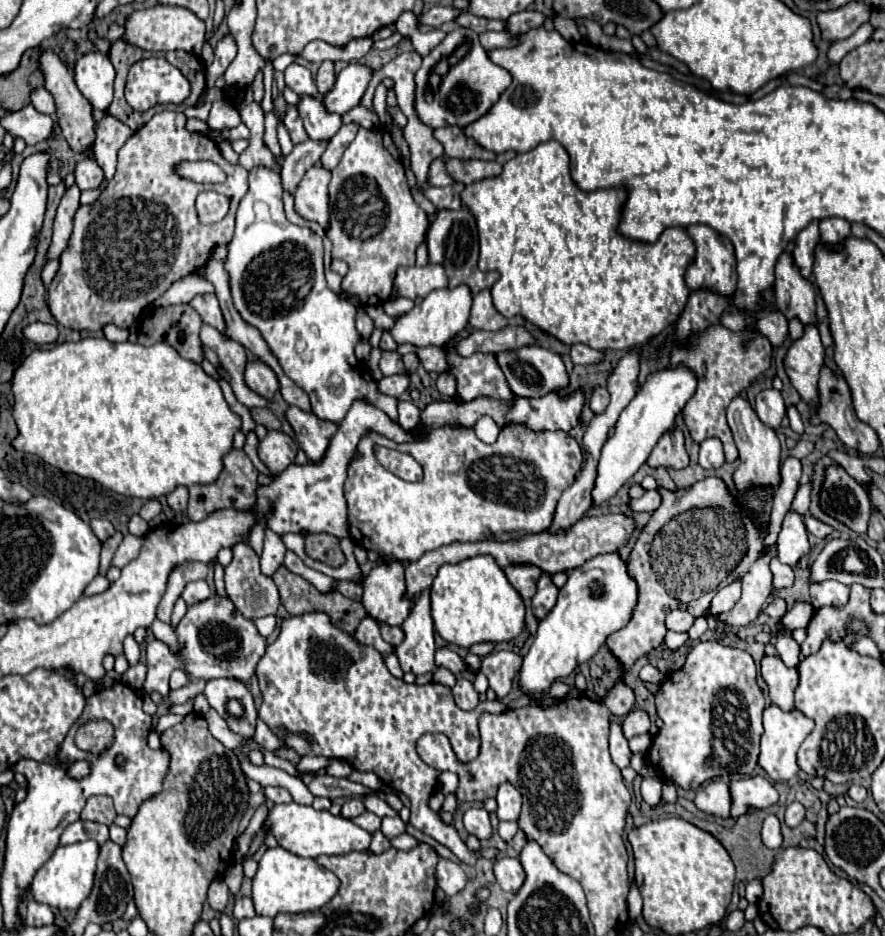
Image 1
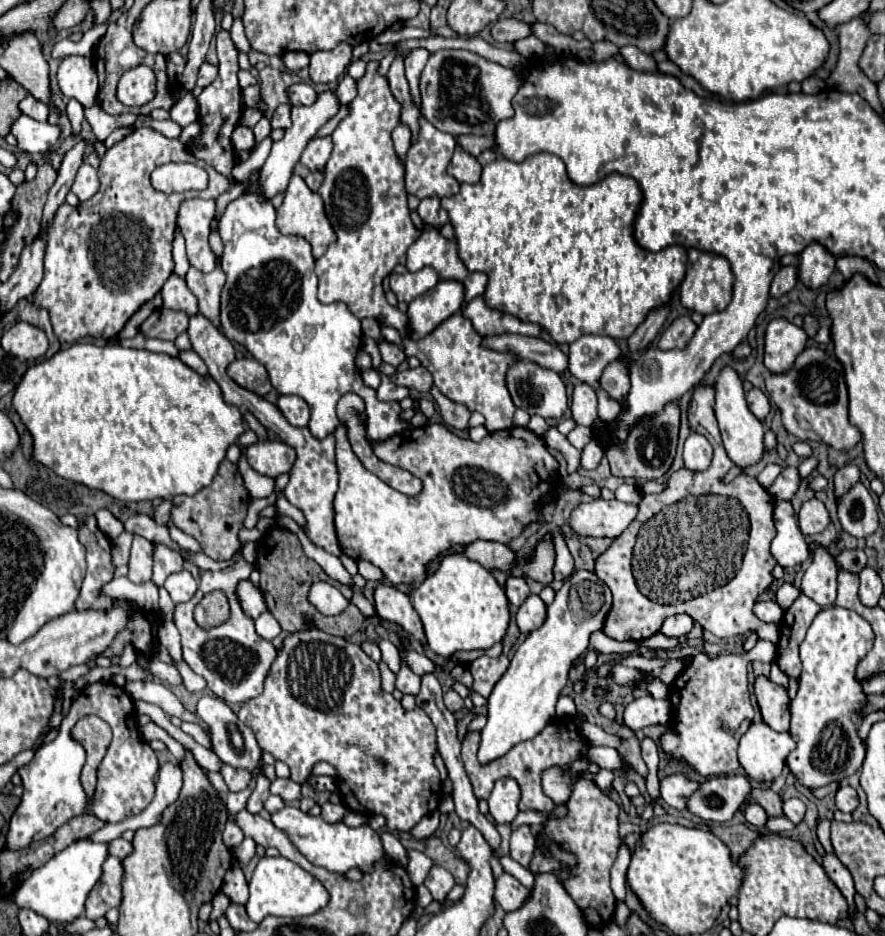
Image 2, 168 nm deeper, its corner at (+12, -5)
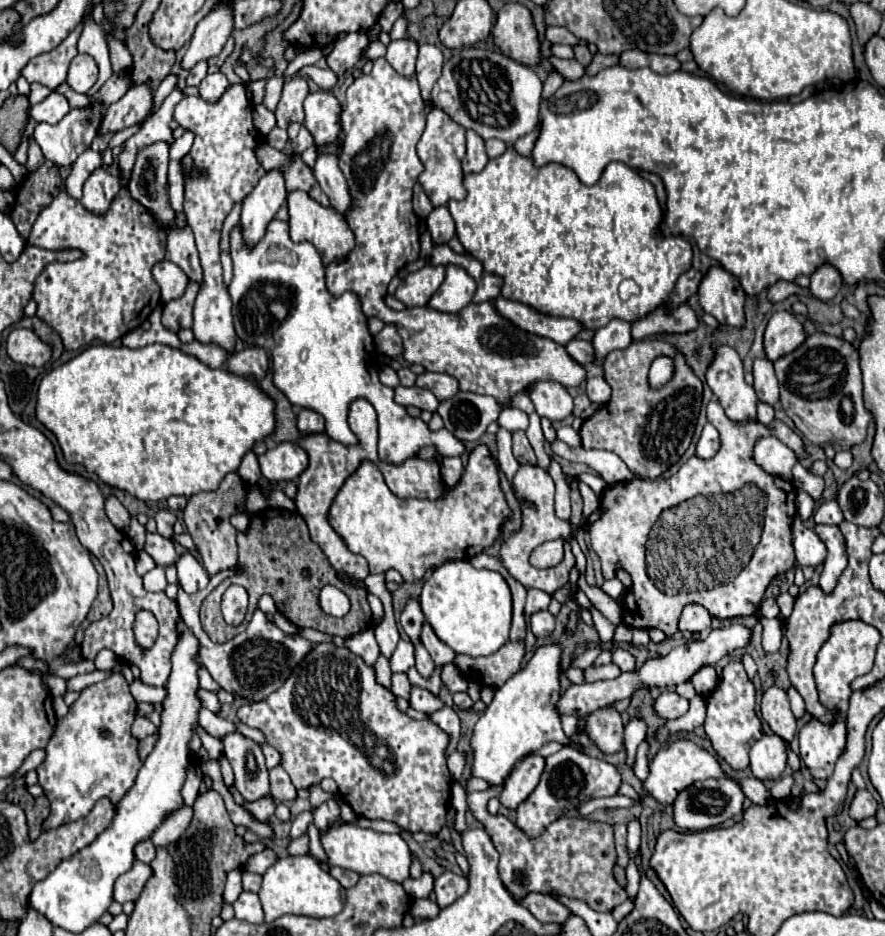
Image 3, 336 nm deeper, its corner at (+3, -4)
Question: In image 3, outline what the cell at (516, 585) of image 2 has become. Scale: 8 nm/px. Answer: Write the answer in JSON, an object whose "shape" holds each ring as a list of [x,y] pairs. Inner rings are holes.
{"shape":[[[529,588],[527,590],[527,604],[525,604],[525,614],[531,616],[533,612],[537,610],[545,610],[549,606],[549,600],[551,596],[545,594],[543,590],[535,590],[535,588]]]}

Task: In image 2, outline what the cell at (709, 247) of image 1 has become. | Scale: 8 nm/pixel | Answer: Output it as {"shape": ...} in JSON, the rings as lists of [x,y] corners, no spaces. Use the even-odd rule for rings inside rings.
{"shape":[[[688,249],[688,265],[686,265],[686,277],[680,283],[680,303],[690,309],[698,311],[700,315],[724,311],[732,299],[732,285],[734,275],[730,271],[730,265],[724,257],[704,253],[698,249]]]}

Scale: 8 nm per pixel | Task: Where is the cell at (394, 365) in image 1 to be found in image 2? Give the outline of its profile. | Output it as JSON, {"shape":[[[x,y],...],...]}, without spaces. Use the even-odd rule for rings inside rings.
{"shape":[[[416,367],[416,369],[406,369],[406,371],[396,371],[392,377],[392,383],[404,385],[408,389],[416,389],[420,393],[428,393],[434,385],[432,373],[426,367]]]}

